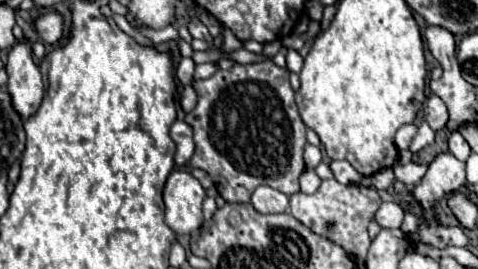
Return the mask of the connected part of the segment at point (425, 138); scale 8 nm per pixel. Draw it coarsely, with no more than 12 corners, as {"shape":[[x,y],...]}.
{"shape":[[427,122],[419,126],[419,132],[409,150],[419,152],[431,144],[435,132]]}

